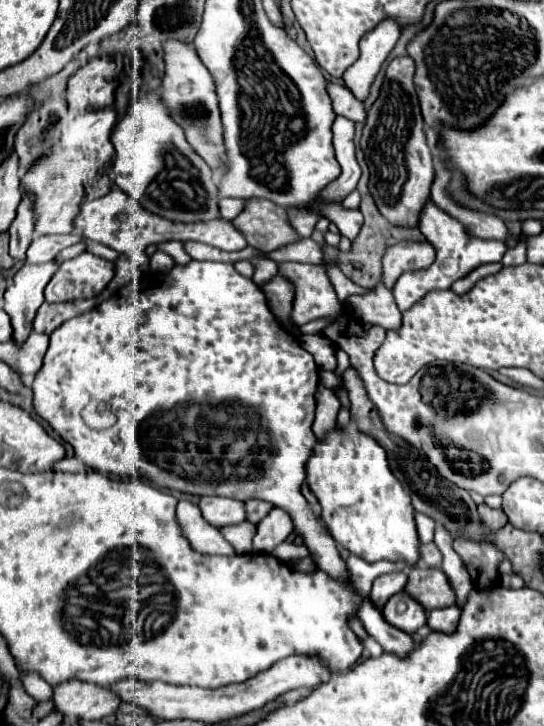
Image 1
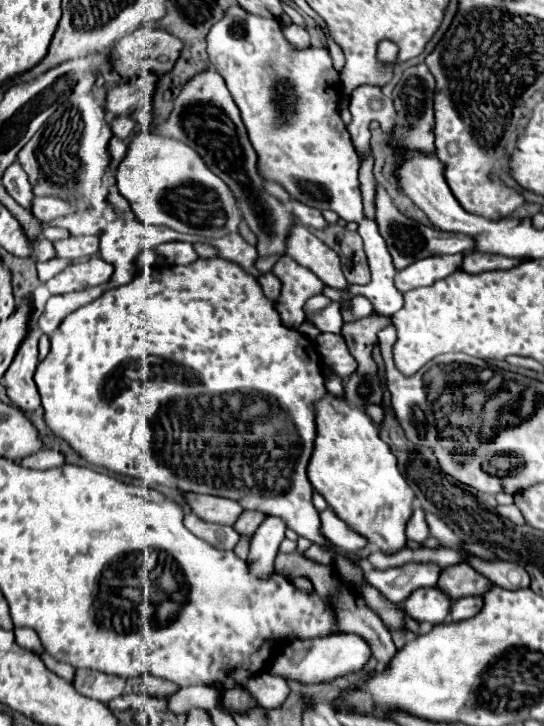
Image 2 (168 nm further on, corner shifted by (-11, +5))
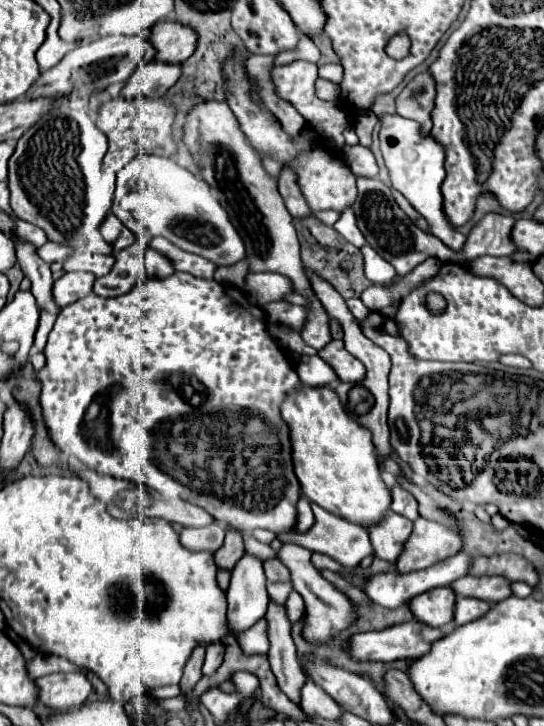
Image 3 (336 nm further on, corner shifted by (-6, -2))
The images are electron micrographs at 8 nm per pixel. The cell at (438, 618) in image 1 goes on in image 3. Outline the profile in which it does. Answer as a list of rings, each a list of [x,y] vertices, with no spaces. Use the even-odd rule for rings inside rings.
[[[457,597],[455,603],[455,623],[463,625],[469,621],[475,621],[483,617],[489,611],[491,603],[481,601],[481,599],[469,599],[469,597]]]

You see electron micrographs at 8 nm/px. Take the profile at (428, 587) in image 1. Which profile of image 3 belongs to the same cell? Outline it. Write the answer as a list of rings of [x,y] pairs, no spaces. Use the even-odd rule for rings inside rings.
[[[465,575],[459,581],[451,583],[451,589],[455,595],[463,597],[477,597],[487,603],[497,603],[501,599],[507,599],[511,595],[509,581],[503,577],[471,577]]]

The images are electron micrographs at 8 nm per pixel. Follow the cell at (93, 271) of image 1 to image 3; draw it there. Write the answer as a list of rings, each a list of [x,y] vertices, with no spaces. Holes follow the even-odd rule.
[[[65,273],[53,283],[53,299],[59,307],[71,305],[93,293],[95,275],[91,273]]]

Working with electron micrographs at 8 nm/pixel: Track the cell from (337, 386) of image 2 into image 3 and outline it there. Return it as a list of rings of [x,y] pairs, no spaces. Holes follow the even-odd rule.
[[[303,355],[301,361],[297,363],[297,373],[303,381],[303,385],[307,387],[317,387],[321,385],[335,385],[339,381],[339,377],[335,375],[335,371],[319,357],[319,355]]]

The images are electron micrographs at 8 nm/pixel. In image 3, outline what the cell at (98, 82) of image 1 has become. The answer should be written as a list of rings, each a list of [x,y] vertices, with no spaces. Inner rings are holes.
[[[161,21],[153,27],[151,45],[155,47],[155,59],[163,63],[183,63],[195,51],[197,35],[189,27],[181,27],[173,21]]]

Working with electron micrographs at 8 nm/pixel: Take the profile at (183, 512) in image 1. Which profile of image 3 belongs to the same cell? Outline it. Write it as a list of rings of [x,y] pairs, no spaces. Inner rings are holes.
[[[219,523],[181,531],[181,543],[191,551],[215,553],[223,545],[223,537],[225,537],[225,529]]]

